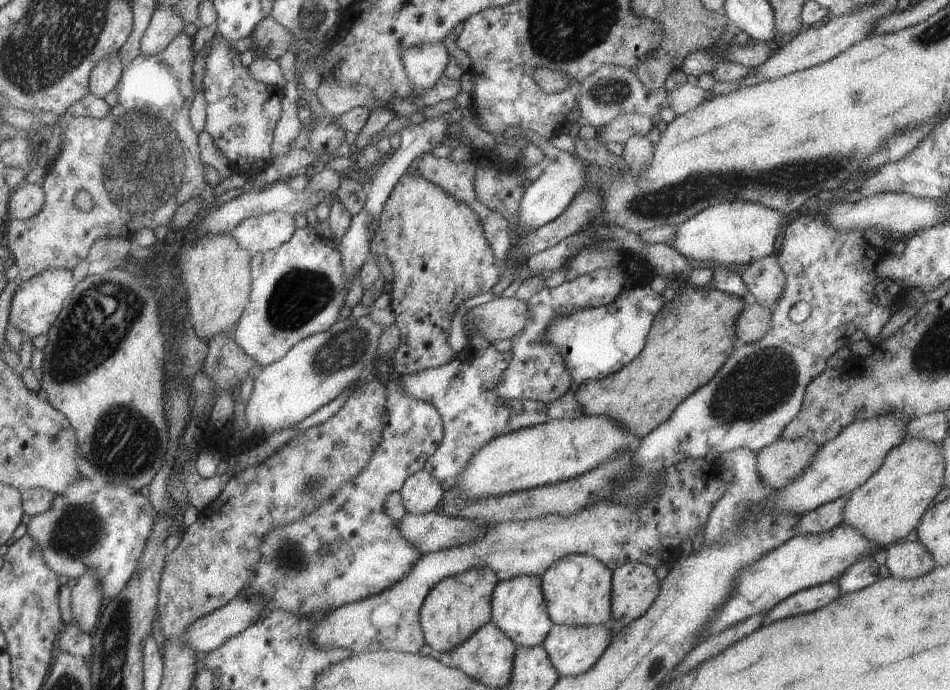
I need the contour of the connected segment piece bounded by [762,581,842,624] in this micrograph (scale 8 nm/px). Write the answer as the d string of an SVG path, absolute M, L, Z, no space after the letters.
M835 581L797 591L769 610L762 624L809 611L813 612L835 600L841 593L839 585Z

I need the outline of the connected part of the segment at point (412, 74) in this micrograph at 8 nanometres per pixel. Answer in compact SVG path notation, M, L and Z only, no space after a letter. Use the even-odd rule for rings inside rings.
M441 41L406 46L400 50L400 60L407 78L411 81L412 93L415 96L437 82L437 79L443 75L448 59L447 50Z

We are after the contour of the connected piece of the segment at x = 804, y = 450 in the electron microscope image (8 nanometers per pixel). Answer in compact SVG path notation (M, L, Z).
M781 438L767 446L764 446L757 452L756 458L756 469L762 483L769 485L774 489L780 489L781 487L788 485L801 475L802 471L810 465L818 451L818 448L818 444L813 441L807 441L805 439L786 441Z

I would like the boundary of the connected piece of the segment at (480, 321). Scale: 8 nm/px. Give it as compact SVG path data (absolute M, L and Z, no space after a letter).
M497 297L490 302L469 309L463 316L461 323L467 334L471 335L470 330L475 327L485 341L493 343L517 336L523 330L529 313L528 304L524 300L519 300L517 297Z

